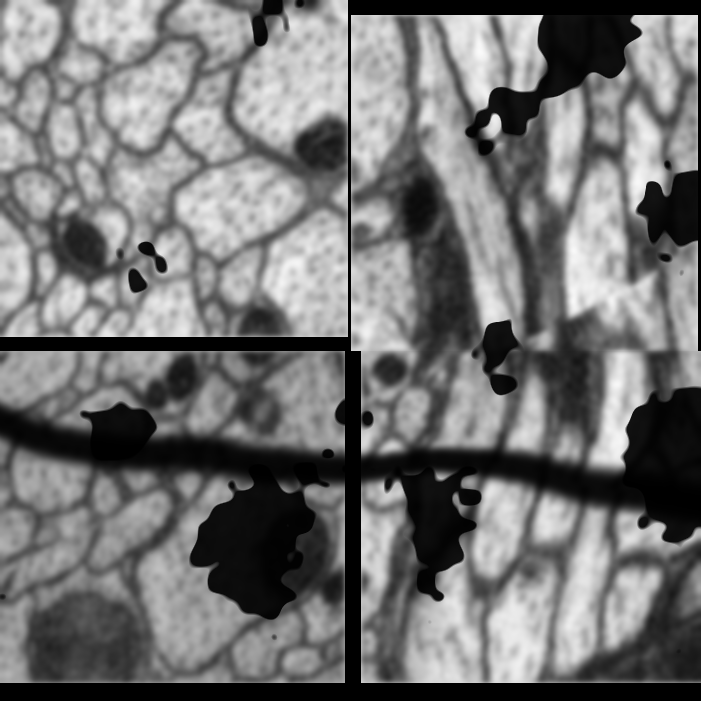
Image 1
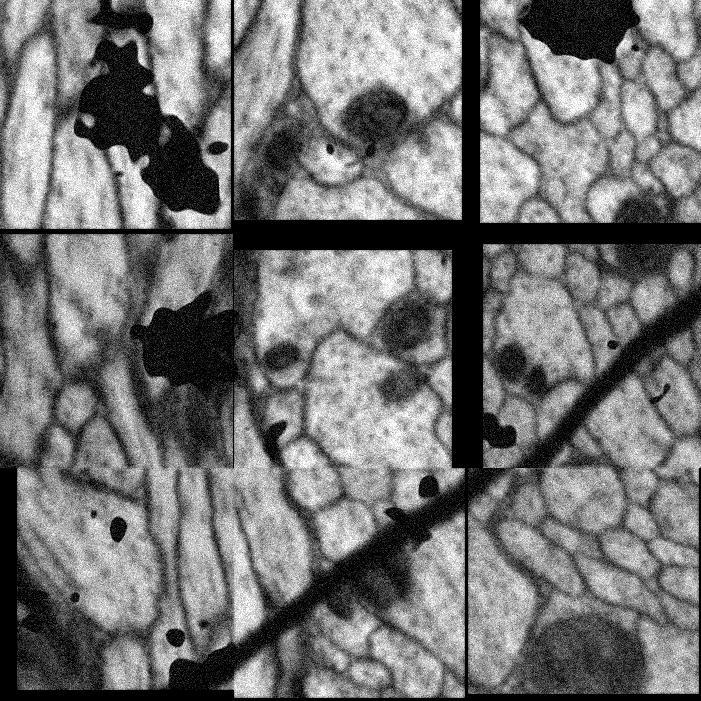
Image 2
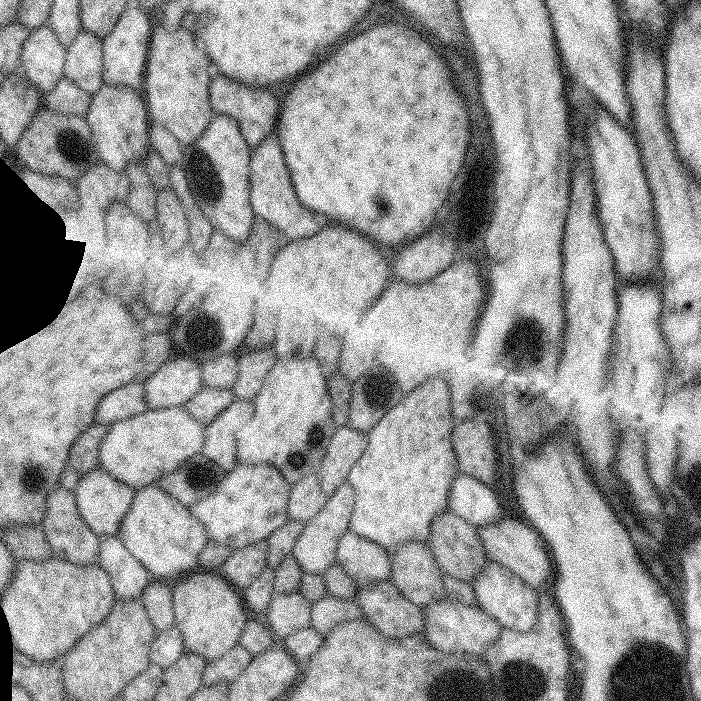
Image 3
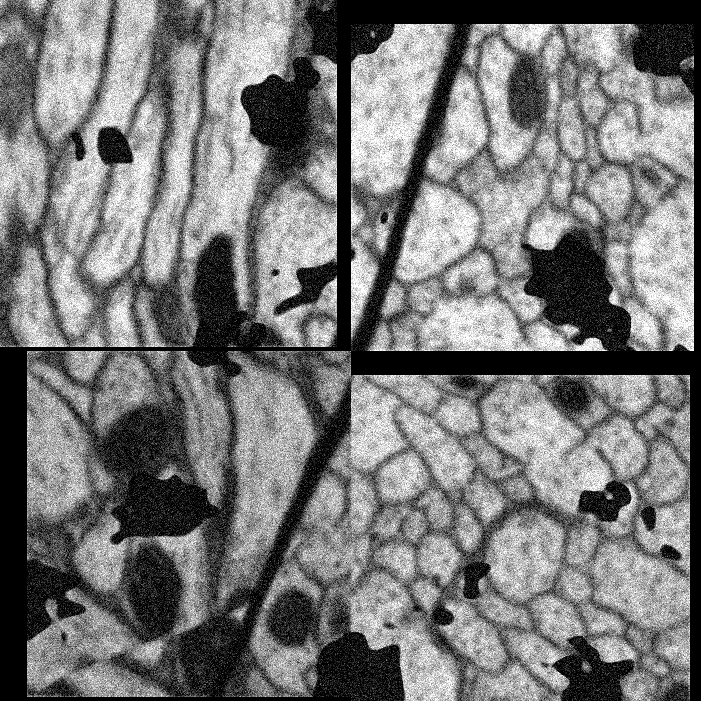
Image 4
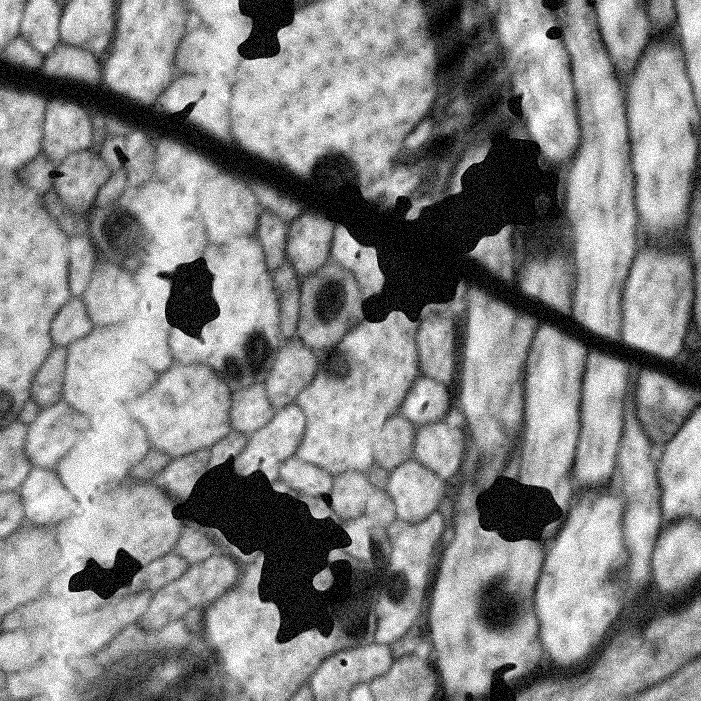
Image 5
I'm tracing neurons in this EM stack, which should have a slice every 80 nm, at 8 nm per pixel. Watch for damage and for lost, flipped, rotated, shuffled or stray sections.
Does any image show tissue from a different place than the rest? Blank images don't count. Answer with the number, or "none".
none

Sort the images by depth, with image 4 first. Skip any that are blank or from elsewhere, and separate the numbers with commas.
4, 3, 5, 1, 2

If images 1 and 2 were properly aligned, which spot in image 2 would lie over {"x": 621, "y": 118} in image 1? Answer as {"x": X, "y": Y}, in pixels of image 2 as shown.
{"x": 64, "y": 31}

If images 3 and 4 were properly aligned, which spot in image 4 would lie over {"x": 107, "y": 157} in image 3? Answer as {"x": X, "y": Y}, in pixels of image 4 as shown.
{"x": 609, "y": 54}

